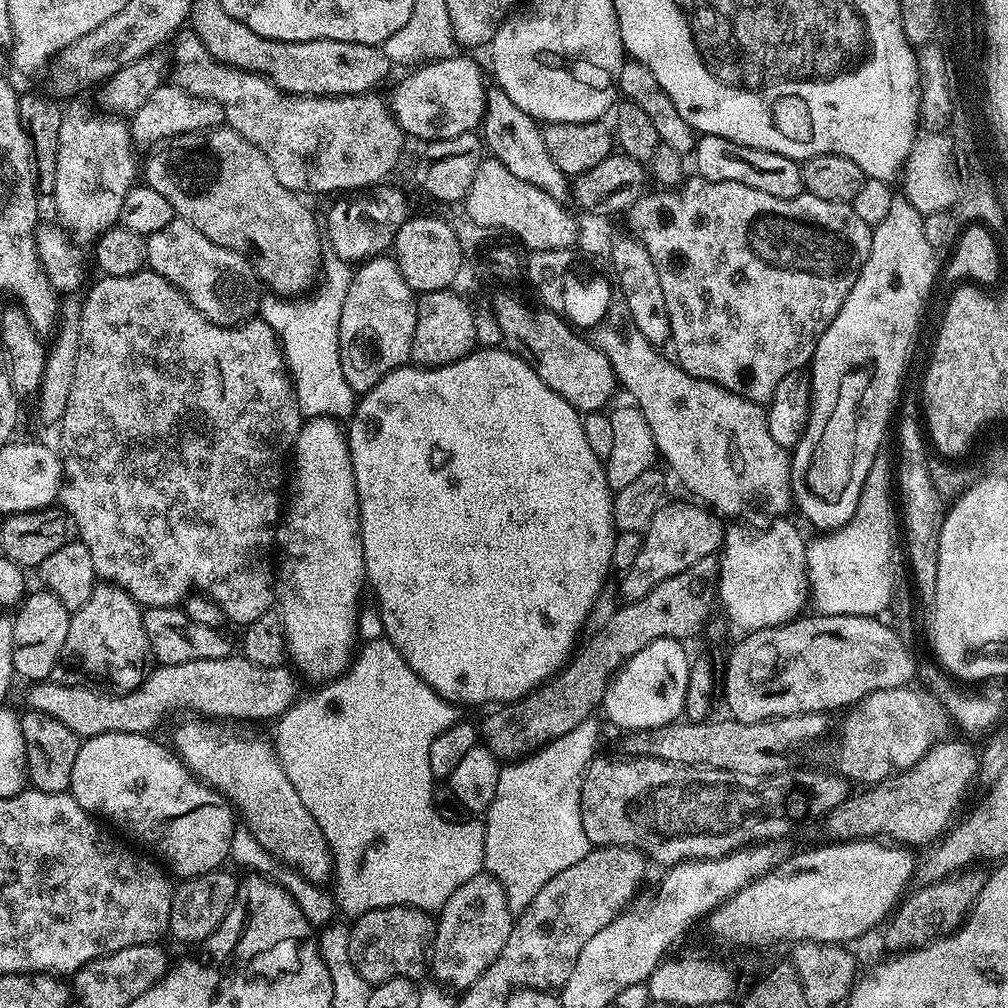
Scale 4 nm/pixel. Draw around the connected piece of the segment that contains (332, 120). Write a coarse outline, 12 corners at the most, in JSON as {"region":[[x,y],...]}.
{"region":[[174,37],[176,87],[222,106],[286,190],[383,185],[378,94],[296,96]]}

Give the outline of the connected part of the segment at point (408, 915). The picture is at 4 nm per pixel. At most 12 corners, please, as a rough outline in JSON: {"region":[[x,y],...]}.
{"region":[[395,904],[355,917],[350,958],[372,986],[429,967],[436,920]]}

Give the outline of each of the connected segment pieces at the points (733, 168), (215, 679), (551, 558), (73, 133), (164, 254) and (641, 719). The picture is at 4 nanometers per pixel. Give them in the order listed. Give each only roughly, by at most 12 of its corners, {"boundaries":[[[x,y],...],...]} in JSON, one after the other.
{"boundaries":[[[701,135],[695,175],[774,198],[804,191],[800,164]],[[242,654],[160,664],[119,694],[32,682],[81,738],[148,734],[171,708],[272,722],[301,695]],[[507,347],[346,424],[384,636],[457,706],[566,664],[605,461]],[[64,108],[59,223],[95,241],[138,180],[132,129]],[[177,218],[147,267],[221,326],[245,319],[248,261]],[[662,638],[613,676],[610,723],[640,734],[684,716],[690,656]]]}

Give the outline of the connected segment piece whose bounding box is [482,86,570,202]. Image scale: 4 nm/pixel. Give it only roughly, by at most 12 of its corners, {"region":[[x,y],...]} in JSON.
{"region":[[506,90],[484,94],[484,147],[514,178],[567,201],[544,128]]}

